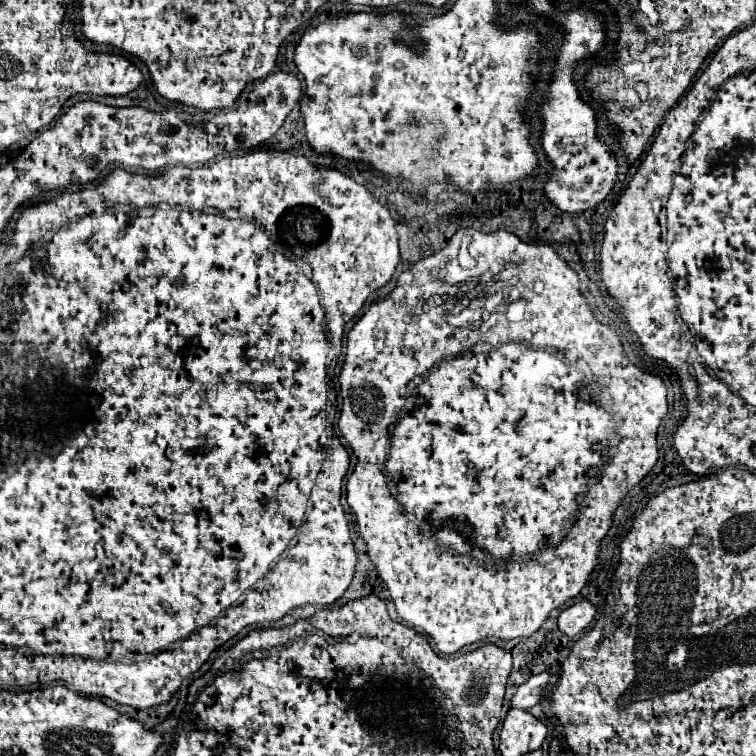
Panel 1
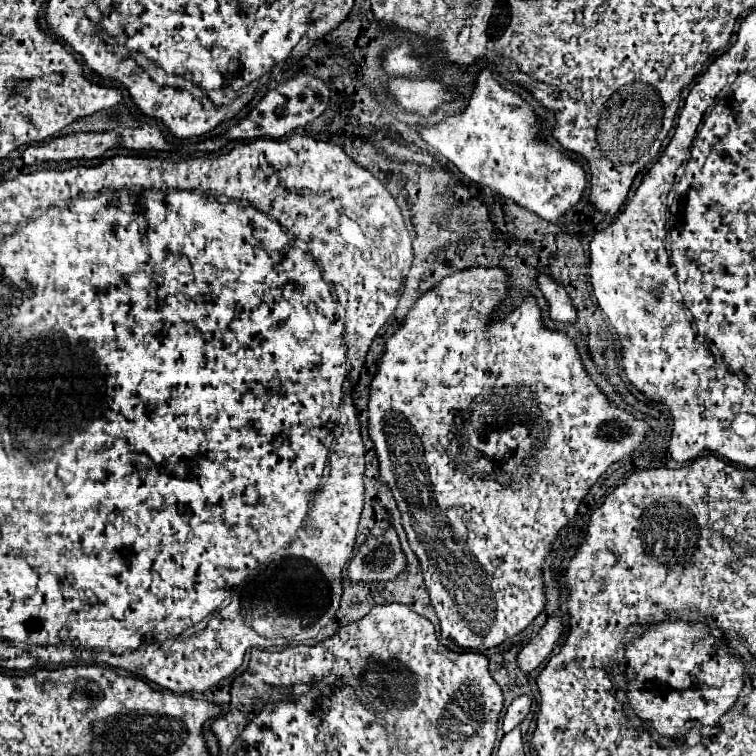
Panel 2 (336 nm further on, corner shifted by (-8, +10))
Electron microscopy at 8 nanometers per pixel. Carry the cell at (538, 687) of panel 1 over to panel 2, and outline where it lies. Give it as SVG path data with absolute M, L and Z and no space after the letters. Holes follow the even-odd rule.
M521 695L517 699L513 699L513 703L507 707L507 713L503 717L503 731L509 733L509 729L515 729L529 713L529 707L531 707L531 701L529 697Z

